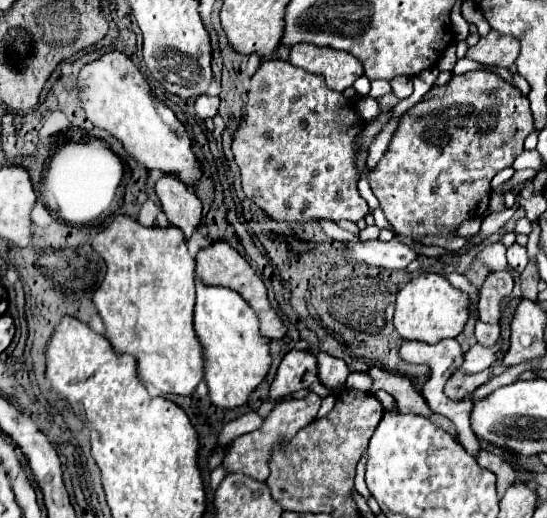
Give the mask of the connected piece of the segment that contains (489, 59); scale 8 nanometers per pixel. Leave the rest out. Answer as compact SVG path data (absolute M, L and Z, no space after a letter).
M491 31L487 37L481 37L477 45L469 47L465 57L487 63L487 65L497 65L497 67L509 67L515 63L519 55L519 41L515 37L499 35L497 31Z

